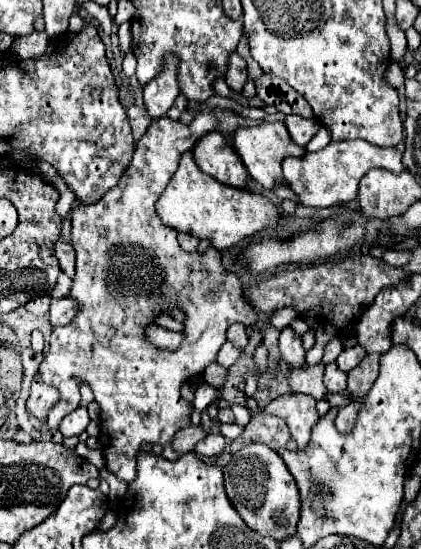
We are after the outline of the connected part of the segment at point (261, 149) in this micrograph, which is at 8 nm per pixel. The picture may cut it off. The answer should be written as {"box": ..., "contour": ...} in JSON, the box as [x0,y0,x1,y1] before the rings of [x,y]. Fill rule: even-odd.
{"box":[233,121,307,191],"contour":[[[265,121],[255,127],[237,129],[233,135],[233,147],[241,155],[245,167],[249,171],[249,177],[255,179],[257,183],[261,183],[263,189],[267,189],[267,191],[273,191],[275,185],[287,185],[287,181],[283,179],[283,173],[281,173],[281,163],[285,157],[301,159],[307,153],[305,147],[299,147],[297,143],[293,143],[287,127],[281,121]]]}

